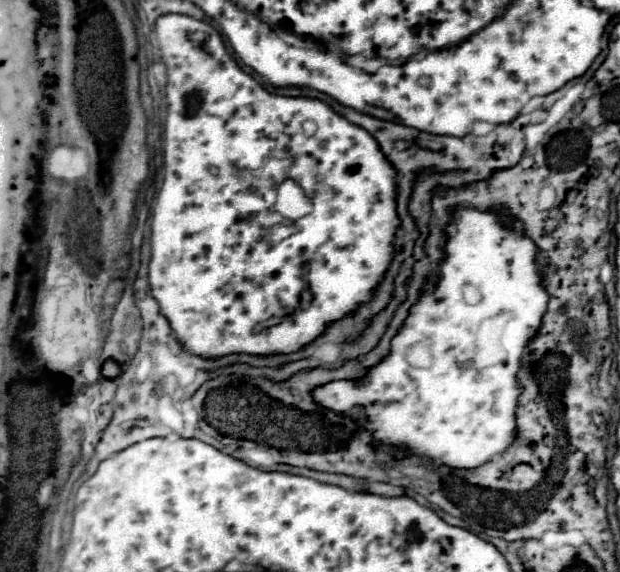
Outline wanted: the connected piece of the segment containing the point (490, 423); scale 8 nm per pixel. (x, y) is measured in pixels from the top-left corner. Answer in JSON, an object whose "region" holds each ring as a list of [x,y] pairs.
{"region":[[[461,209],[457,211],[457,219],[447,227],[447,231],[449,231],[449,241],[447,241],[445,261],[439,269],[439,285],[431,295],[423,295],[423,299],[411,309],[411,315],[405,321],[403,329],[391,341],[391,355],[381,365],[373,367],[363,381],[327,383],[325,387],[317,387],[313,395],[315,395],[315,401],[321,403],[323,407],[331,407],[341,413],[351,413],[355,419],[363,417],[361,423],[365,423],[367,429],[375,429],[375,437],[379,437],[379,441],[387,441],[387,445],[391,445],[399,457],[403,453],[419,453],[429,459],[439,459],[449,467],[479,467],[485,461],[493,459],[493,455],[503,453],[515,441],[515,415],[513,415],[515,409],[511,409],[511,405],[517,405],[517,395],[521,393],[521,389],[517,389],[515,373],[519,369],[519,363],[527,349],[529,339],[535,335],[535,329],[539,329],[539,321],[547,309],[549,297],[547,297],[547,291],[539,285],[539,267],[535,263],[537,249],[533,241],[523,235],[523,227],[519,225],[519,221],[513,223],[513,229],[505,229],[493,213]]]}

